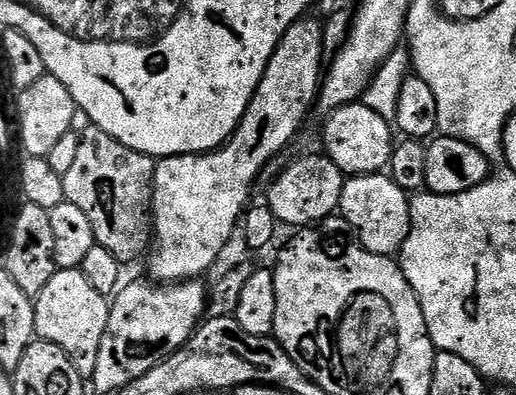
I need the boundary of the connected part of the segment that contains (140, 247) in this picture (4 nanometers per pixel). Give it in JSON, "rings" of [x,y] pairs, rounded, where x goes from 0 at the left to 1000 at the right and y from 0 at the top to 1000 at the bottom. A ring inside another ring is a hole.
{"rings":[[[180,319],[155,342],[143,418],[136,418],[122,443],[126,506],[167,539],[182,577],[186,620],[213,630],[236,671],[248,671],[279,643],[285,648],[297,623],[295,461],[302,415],[297,395],[267,387]]]}

